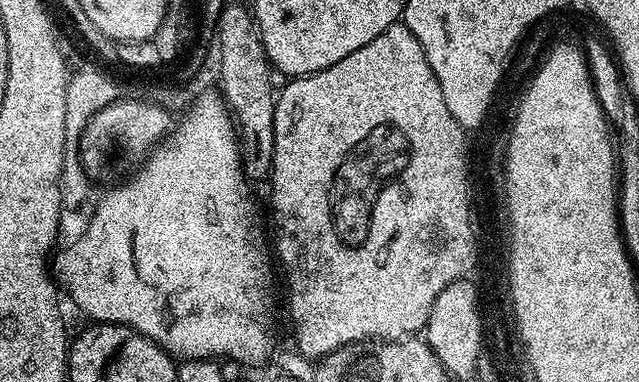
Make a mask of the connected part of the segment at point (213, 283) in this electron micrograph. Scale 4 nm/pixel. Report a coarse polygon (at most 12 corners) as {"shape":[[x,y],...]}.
{"shape":[[197,98],[54,277],[173,358],[256,361],[276,277]]}

